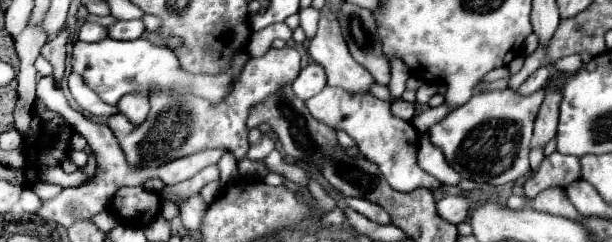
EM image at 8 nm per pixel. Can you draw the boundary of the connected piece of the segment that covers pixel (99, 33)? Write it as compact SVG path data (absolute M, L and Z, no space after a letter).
M84 23L78 31L78 39L82 39L82 41L102 41L106 37L108 37L106 27L100 27L96 23Z

